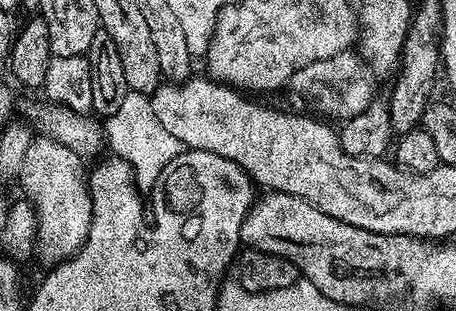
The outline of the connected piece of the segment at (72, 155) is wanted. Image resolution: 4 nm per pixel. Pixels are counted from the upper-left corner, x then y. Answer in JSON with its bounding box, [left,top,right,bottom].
[17,135,91,267]

